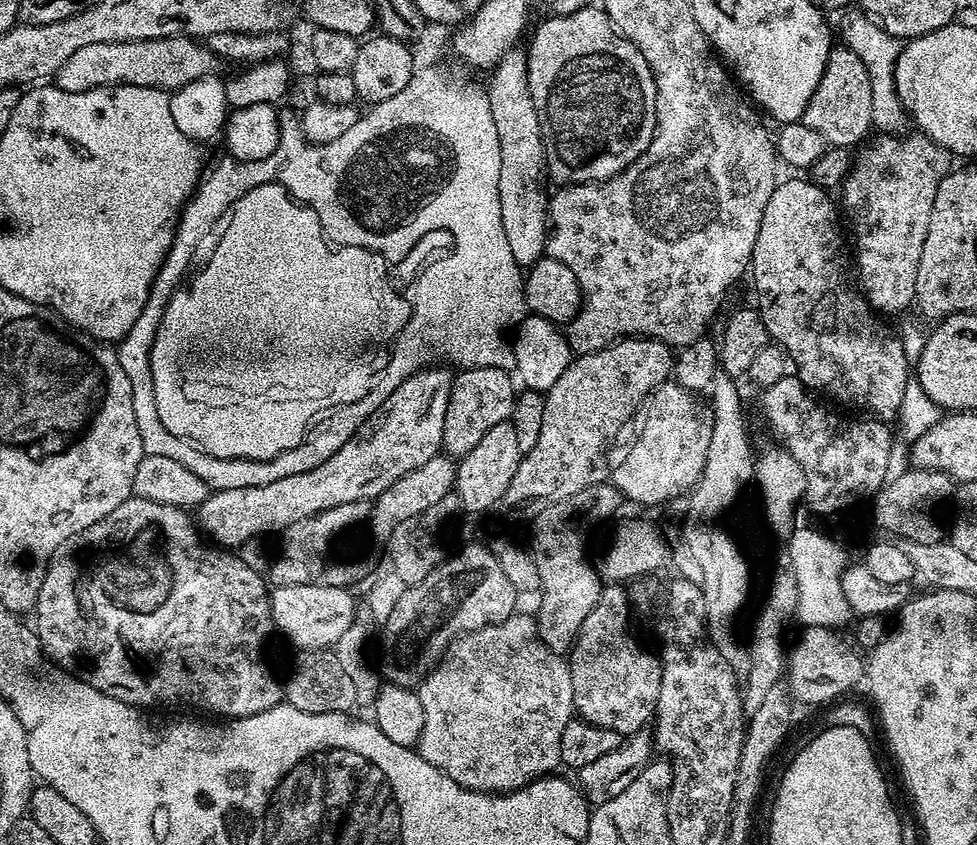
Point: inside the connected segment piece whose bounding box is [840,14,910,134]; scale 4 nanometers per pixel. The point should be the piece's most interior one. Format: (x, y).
(876, 46)

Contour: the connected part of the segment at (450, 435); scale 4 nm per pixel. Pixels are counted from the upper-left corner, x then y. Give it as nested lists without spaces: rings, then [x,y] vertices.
[[[466,368],[455,373],[450,402],[446,406],[446,426],[442,430],[443,451],[447,455],[459,458],[470,454],[494,426],[511,421],[518,395],[517,385],[514,380],[512,385],[511,379],[503,368]]]

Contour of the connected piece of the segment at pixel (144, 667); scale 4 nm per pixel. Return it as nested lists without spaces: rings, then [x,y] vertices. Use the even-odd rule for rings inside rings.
[[[133,495],[132,499],[122,502],[118,510],[102,518],[102,522],[85,530],[78,538],[76,546],[77,548],[69,556],[61,555],[53,559],[48,566],[48,573],[44,576],[42,586],[38,590],[34,609],[34,617],[36,616],[34,631],[40,647],[44,649],[44,654],[49,660],[55,662],[65,672],[71,672],[79,680],[85,680],[90,686],[94,686],[94,690],[118,702],[126,702],[131,708],[141,710],[193,708],[196,712],[209,712],[212,715],[209,717],[212,718],[237,720],[254,714],[262,714],[262,710],[270,710],[282,703],[284,680],[276,673],[276,668],[272,665],[272,643],[278,640],[278,636],[276,625],[272,622],[269,585],[257,569],[250,567],[244,561],[243,555],[206,542],[189,509],[178,505],[163,505],[162,502],[154,502]]]

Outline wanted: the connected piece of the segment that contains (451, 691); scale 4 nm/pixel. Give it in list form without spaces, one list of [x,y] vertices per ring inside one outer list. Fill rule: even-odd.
[[[513,614],[510,618],[503,620],[501,624],[491,624],[485,628],[480,628],[477,632],[470,632],[467,636],[461,636],[448,649],[444,659],[420,681],[418,691],[422,702],[422,714],[424,715],[424,725],[418,745],[420,756],[426,758],[426,762],[430,762],[430,766],[442,770],[442,774],[446,774],[458,786],[468,788],[472,792],[489,794],[513,792],[519,788],[525,788],[527,784],[532,784],[542,776],[555,773],[561,767],[562,730],[566,730],[568,723],[574,719],[570,670],[568,669],[568,660],[561,653],[555,652],[544,644],[543,638],[540,637],[537,621],[531,615],[528,617]]]

